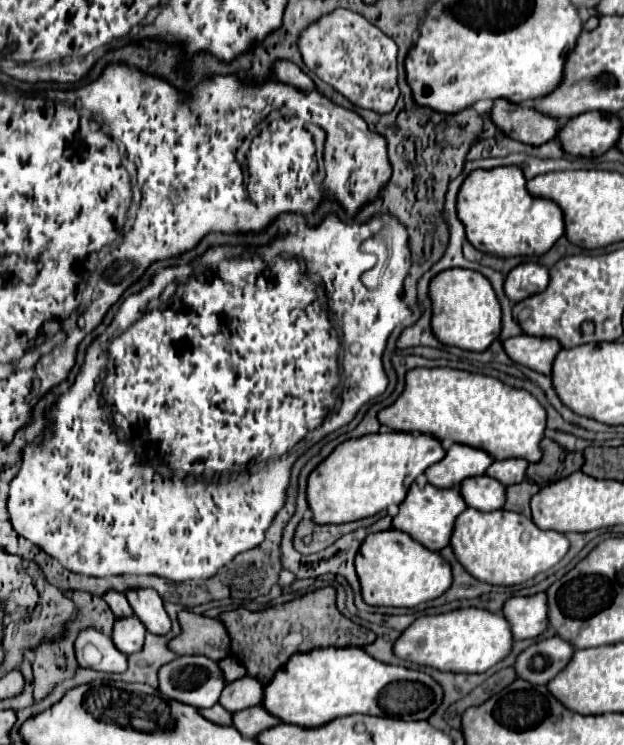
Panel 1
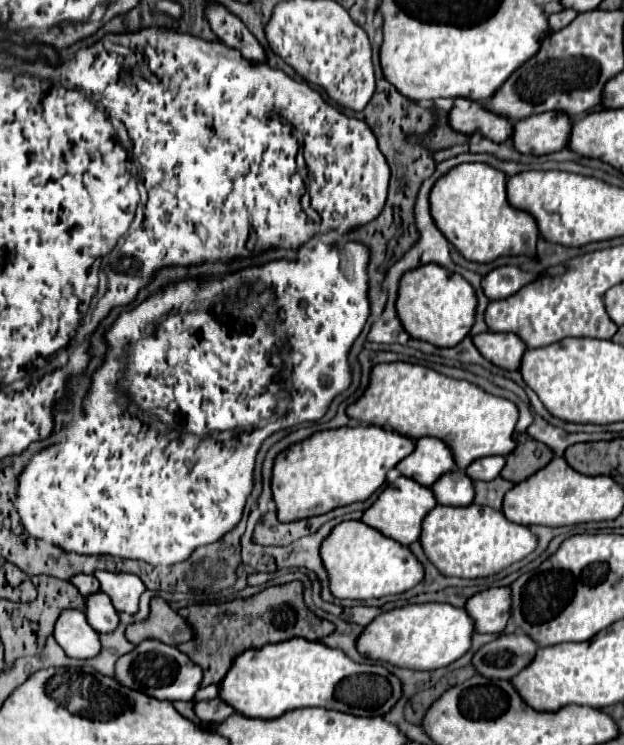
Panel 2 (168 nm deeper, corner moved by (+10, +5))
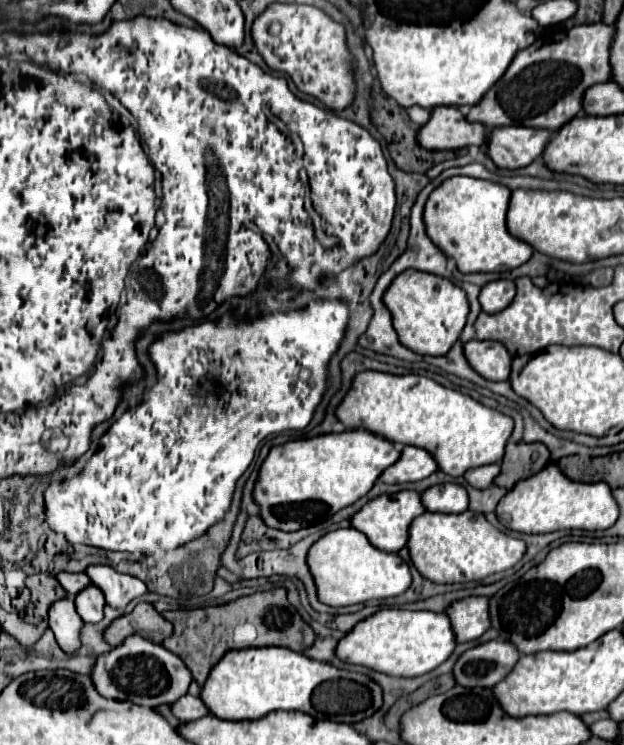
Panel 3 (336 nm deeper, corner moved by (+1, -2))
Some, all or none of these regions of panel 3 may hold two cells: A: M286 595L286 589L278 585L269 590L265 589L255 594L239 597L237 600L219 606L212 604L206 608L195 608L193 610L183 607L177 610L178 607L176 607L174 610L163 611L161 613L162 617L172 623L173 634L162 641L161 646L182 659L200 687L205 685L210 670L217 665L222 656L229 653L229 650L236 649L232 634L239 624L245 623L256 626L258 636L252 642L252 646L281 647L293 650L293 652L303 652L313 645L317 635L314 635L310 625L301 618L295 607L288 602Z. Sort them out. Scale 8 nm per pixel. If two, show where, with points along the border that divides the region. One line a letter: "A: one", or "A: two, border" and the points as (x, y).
A: one

